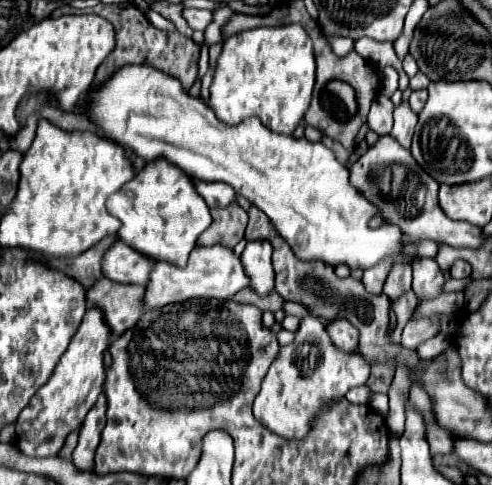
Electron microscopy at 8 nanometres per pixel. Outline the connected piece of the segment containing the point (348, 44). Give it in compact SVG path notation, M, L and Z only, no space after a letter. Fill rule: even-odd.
M327 37L327 41L337 55L349 55L355 49L355 41L349 37Z

